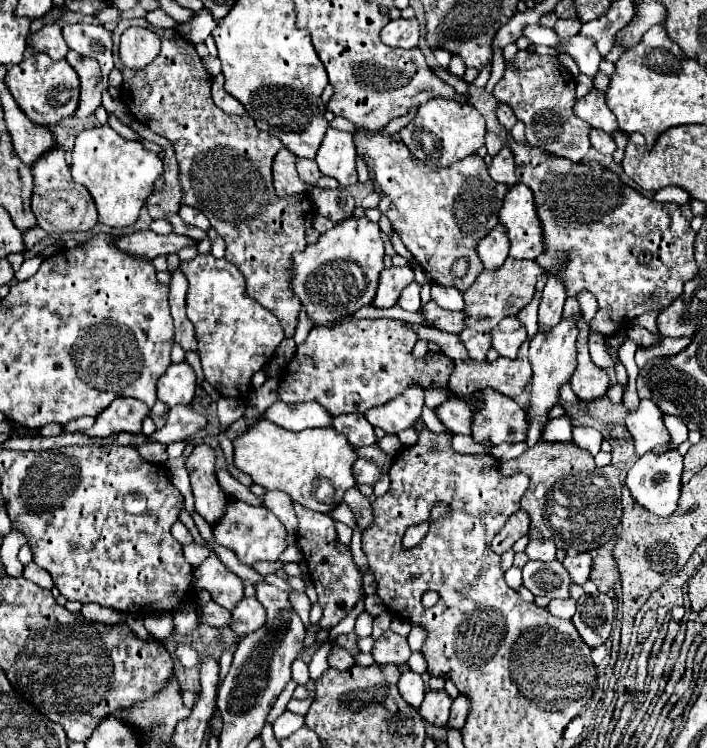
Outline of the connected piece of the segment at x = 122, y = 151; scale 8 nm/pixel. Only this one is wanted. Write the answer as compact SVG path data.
M109 124L77 134L71 156L73 180L89 190L99 210L99 222L111 228L135 224L153 182L163 174L163 164L155 152L147 150L141 142L121 138Z

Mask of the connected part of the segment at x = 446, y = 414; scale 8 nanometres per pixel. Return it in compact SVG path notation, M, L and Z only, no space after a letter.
M459 396L455 400L447 400L437 408L439 420L453 432L453 434L469 434L471 422L475 414L475 400L467 396Z

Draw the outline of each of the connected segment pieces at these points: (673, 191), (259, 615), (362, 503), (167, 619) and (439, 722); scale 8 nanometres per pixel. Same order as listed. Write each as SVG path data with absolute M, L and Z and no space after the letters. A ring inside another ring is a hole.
M671 186L671 188L663 188L663 190L659 190L655 196L653 196L653 200L657 200L657 202L673 202L673 204L687 204L689 202L689 194L685 194L683 192L683 188L675 188L675 186Z
M243 598L233 610L231 610L231 630L239 636L247 636L255 630L259 630L265 624L265 610L259 606L257 598Z
M357 488L347 490L347 494L345 494L345 504L355 512L355 518L357 518L357 524L359 524L359 530L361 530L361 532L373 524L371 502L369 502L369 498L365 498Z
M171 614L147 616L147 618L145 618L145 628L147 628L147 632L149 632L153 638L165 640L165 638L173 632L173 618L171 618Z
M429 690L425 694L425 700L419 708L419 714L425 722L429 722L431 726L445 726L447 718L449 718L449 708L451 708L451 698L445 690L441 692L433 692Z

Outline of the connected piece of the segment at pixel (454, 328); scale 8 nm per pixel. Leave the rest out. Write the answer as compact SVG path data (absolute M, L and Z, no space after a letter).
M429 302L425 306L425 312L423 316L439 330L443 332L451 332L451 334L459 334L459 330L463 330L465 326L465 314L463 312L449 312L449 310L443 310L439 308L435 302Z

